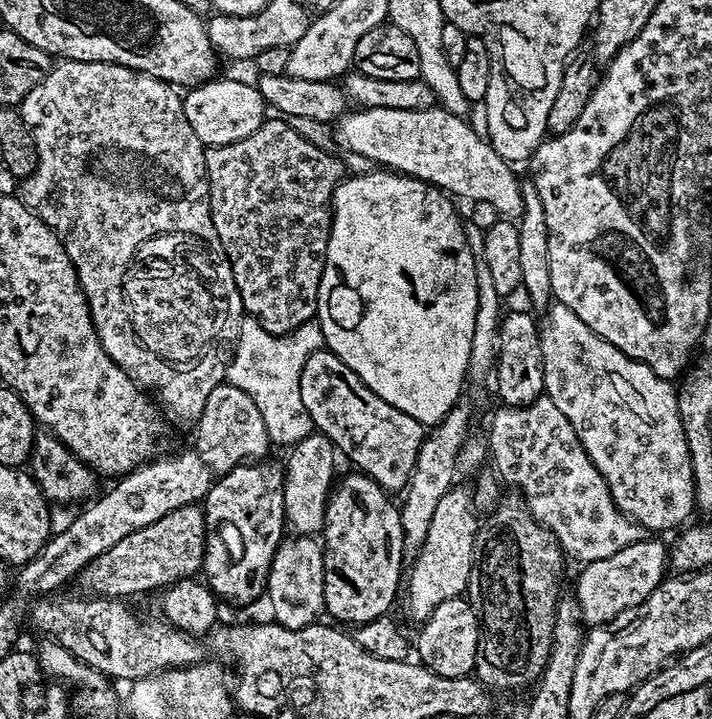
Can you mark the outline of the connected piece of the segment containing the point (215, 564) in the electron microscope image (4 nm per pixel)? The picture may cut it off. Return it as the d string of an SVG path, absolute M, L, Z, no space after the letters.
M249 462L247 464L240 464L234 470L223 473L213 483L207 496L202 501L202 509L205 518L205 546L204 546L204 562L202 565L202 576L206 581L213 594L221 601L229 600L232 604L252 604L256 599L263 597L266 592L266 585L268 582L268 572L272 569L272 559L274 554L280 548L282 541L286 536L286 521L284 518L284 470L279 463L264 464L268 462Z

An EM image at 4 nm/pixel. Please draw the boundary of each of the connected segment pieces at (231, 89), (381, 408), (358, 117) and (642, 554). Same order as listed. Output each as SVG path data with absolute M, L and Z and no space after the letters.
M216 78L189 89L183 97L184 113L205 147L228 145L252 134L265 121L265 102L259 89L252 83Z
M321 350L310 354L300 379L302 406L310 414L315 431L322 433L336 445L339 455L353 460L364 475L389 494L403 493L415 468L420 447L426 437L425 425L419 424L410 414L390 406L342 358L333 352Z
M439 106L418 110L364 108L356 111L341 116L334 128L335 139L337 136L349 148L349 153L364 155L375 165L435 184L453 197L465 196L468 202L490 202L490 206L500 211L501 217L519 217L524 208L521 177L516 177L512 169L515 167L502 159L465 117L450 114Z
M645 538L628 544L618 554L590 562L579 570L574 599L580 608L580 619L588 626L608 626L631 613L665 579L666 548L656 540Z

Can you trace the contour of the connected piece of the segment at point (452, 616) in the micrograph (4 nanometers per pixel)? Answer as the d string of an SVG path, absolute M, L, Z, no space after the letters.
M457 598L442 602L430 614L428 620L423 621L420 637L414 640L414 652L419 663L429 668L434 674L442 678L458 678L472 676L476 667L476 657L480 655L480 641L482 629L480 618L475 607L467 604L467 599Z

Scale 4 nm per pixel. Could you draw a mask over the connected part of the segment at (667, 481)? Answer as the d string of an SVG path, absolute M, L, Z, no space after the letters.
M553 303L546 315L548 317L542 320L539 329L544 359L544 391L550 402L566 414L570 426L574 426L578 442L582 442L590 462L594 462L608 484L617 508L645 530L683 525L683 520L696 508L696 479L673 381L654 374L643 360L632 360L622 354L622 350L594 334L590 326L586 326L586 322L582 322L582 318L578 318L578 314L565 304Z

